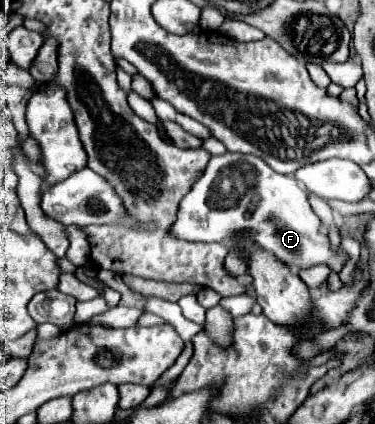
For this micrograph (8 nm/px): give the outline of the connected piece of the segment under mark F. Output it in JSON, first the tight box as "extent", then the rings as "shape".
{"extent":[171,152,343,272],"shape":[[[227,152],[213,156],[205,174],[183,196],[171,234],[187,242],[231,244],[233,236],[245,234],[263,250],[283,260],[293,272],[313,264],[329,264],[331,270],[343,268],[343,258],[329,250],[329,238],[321,230],[321,220],[313,214],[307,192],[291,176],[277,174],[261,158],[251,154]]]}

